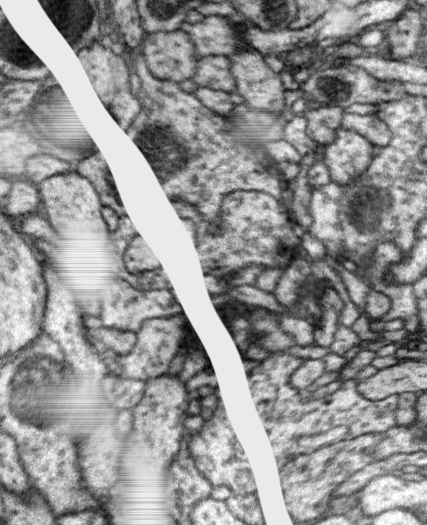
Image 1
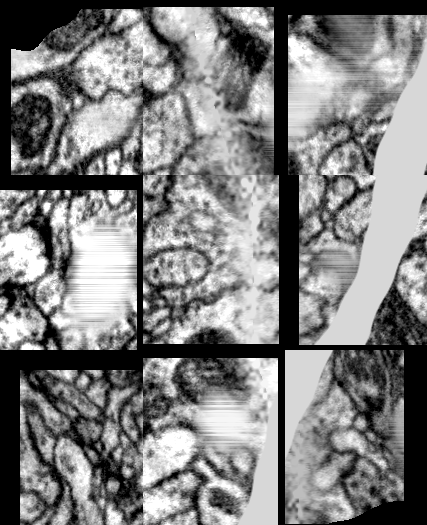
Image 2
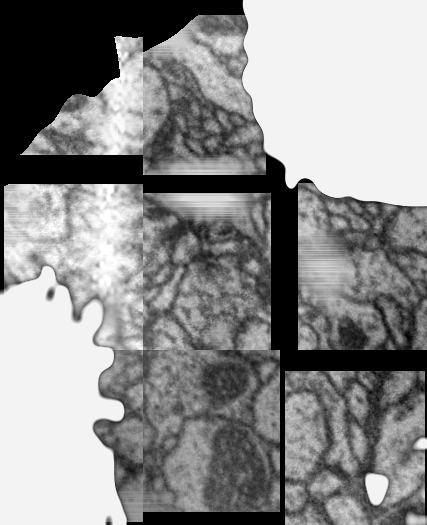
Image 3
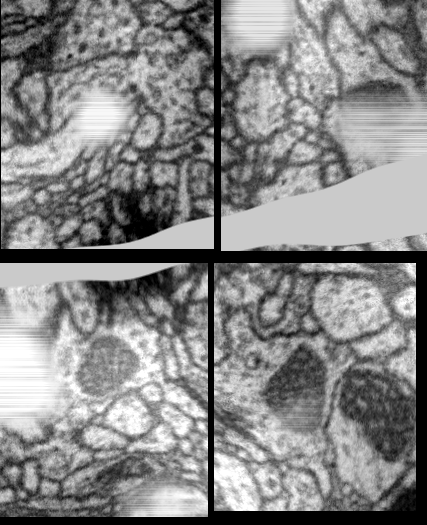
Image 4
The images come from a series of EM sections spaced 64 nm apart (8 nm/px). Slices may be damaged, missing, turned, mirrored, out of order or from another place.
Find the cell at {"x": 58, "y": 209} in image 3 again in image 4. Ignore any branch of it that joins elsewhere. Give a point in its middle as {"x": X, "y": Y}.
{"x": 29, "y": 429}

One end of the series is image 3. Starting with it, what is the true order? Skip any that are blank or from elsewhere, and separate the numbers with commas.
3, 1, 4, 2

